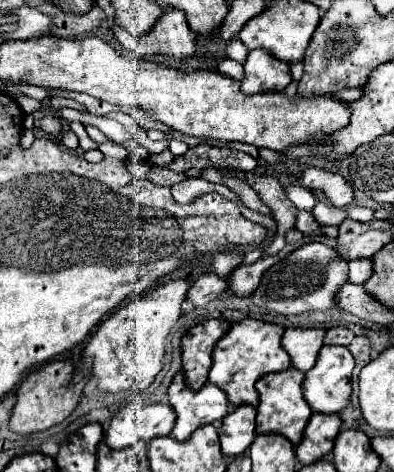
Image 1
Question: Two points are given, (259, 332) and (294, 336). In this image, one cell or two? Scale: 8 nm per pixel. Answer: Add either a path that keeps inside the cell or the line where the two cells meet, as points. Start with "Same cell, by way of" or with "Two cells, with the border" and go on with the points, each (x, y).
Two cells, with the border (287, 325), (287, 328), (283, 333), (283, 338), (281, 339), (281, 345), (287, 350), (287, 353), (291, 358), (292, 368)

